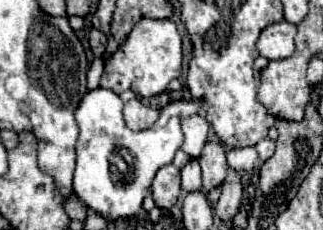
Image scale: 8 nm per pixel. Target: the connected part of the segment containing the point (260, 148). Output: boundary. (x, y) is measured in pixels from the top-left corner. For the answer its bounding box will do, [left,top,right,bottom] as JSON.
[255,138,275,160]

